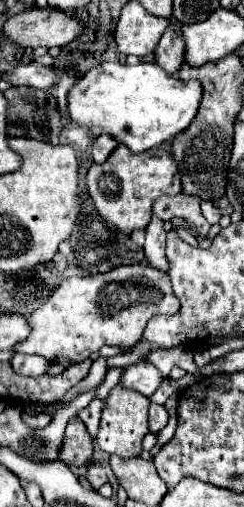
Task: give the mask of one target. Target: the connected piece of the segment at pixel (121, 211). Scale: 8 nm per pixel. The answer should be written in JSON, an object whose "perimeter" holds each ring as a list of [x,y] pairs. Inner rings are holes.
{"perimeter":[[[122,144],[114,150],[114,154],[110,154],[104,164],[92,164],[86,174],[86,188],[98,214],[124,234],[132,234],[134,230],[148,226],[152,216],[152,202],[160,194],[176,196],[182,190],[178,166],[170,152],[132,154]]]}

